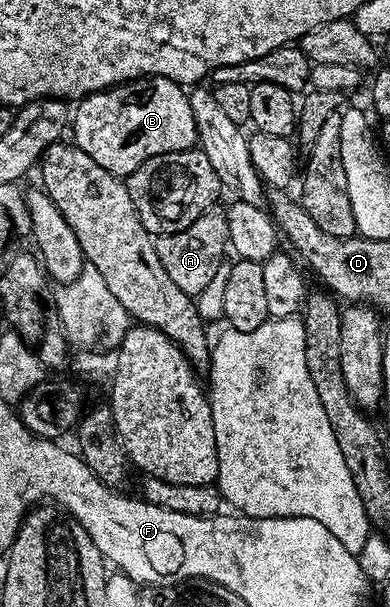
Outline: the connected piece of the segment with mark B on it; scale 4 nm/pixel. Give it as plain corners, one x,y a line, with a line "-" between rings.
161,75
133,79
106,91
85,95
75,104
70,119
71,138
75,146
98,161
102,169
117,177
127,177
150,161
150,157
190,151
197,146
194,109
190,109
188,97
189,92
181,84

